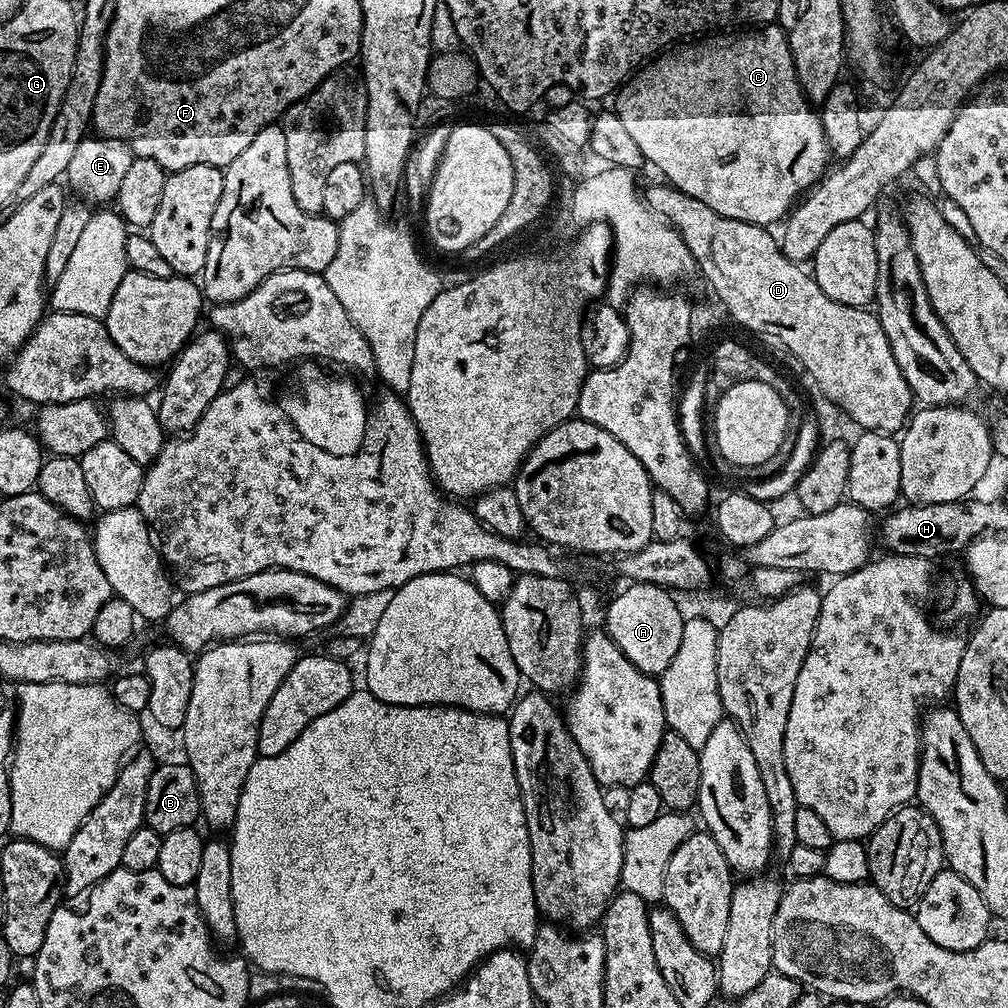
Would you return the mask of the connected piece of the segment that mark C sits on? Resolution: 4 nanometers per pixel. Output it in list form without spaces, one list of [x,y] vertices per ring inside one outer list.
[[[773,22],[757,27],[755,30],[737,32],[740,32],[737,36],[708,34],[703,38],[681,43],[679,46],[657,55],[651,62],[645,63],[619,89],[618,95],[615,97],[617,100],[614,111],[620,116],[623,125],[626,126],[627,133],[634,138],[635,145],[644,155],[645,161],[649,165],[652,163],[664,175],[661,177],[673,188],[677,188],[679,192],[690,194],[690,198],[698,198],[698,202],[706,202],[706,206],[710,206],[710,210],[714,210],[726,218],[734,218],[738,222],[772,226],[775,220],[777,222],[783,221],[797,201],[825,175],[826,169],[829,167],[830,153],[822,130],[820,113],[813,107],[808,97],[800,91],[800,83],[796,77],[794,62],[784,29],[780,27],[779,23]]]

